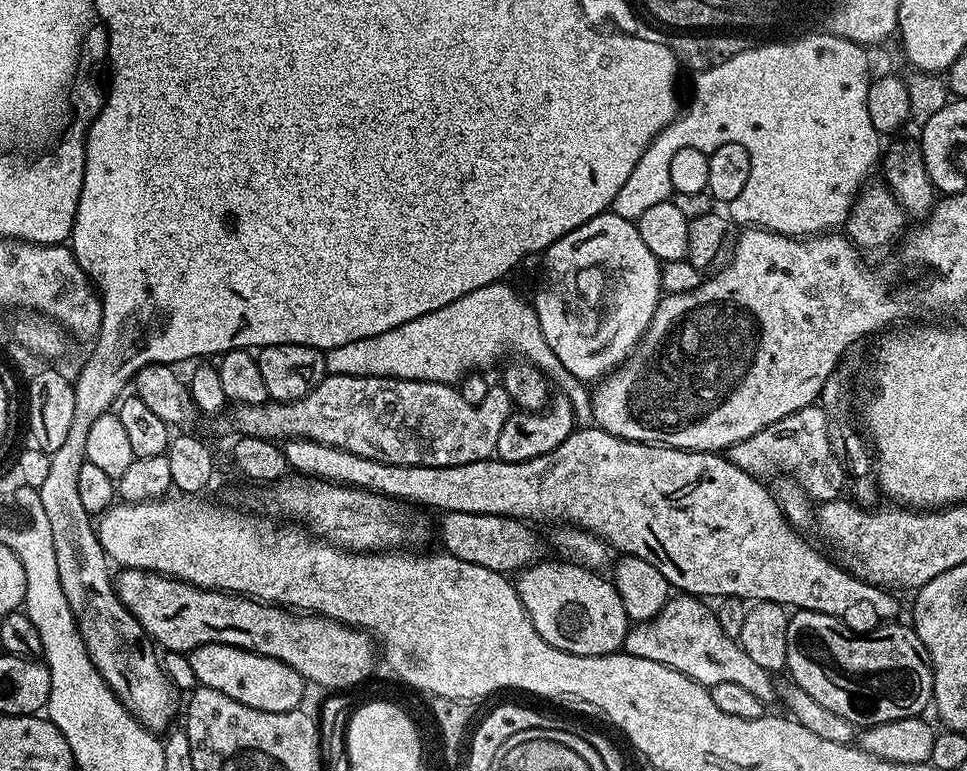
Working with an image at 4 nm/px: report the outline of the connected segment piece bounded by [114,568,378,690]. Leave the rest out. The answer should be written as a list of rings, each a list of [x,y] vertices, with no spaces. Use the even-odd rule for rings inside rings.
[[[125,568],[114,576],[118,598],[134,614],[134,618],[142,626],[144,635],[155,642],[164,652],[176,651],[185,654],[194,651],[198,646],[207,644],[225,644],[242,650],[250,650],[254,654],[262,654],[274,658],[278,662],[286,662],[309,685],[317,684],[328,690],[352,690],[372,672],[376,660],[378,664],[378,648],[367,631],[352,628],[349,624],[339,624],[336,620],[327,620],[315,614],[297,614],[287,608],[274,604],[261,604],[250,596],[238,596],[231,592],[215,592],[209,588],[199,588],[172,576],[163,576],[161,572],[147,572],[137,568]]]

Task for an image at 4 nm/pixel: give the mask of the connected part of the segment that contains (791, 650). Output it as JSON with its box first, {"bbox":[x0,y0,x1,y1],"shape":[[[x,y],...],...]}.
{"bbox":[786,610,932,729],"shape":[[[796,610],[789,615],[786,626],[786,672],[794,683],[812,692],[814,701],[826,706],[834,714],[861,729],[872,728],[876,724],[894,722],[902,718],[920,716],[924,707],[932,704],[932,663],[928,661],[928,651],[922,646],[916,629],[907,623],[889,622],[880,625],[871,634],[861,634],[850,630],[843,622],[833,616]]]}

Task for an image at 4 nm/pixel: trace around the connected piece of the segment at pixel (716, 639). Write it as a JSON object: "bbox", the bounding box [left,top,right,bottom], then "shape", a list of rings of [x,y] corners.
{"bbox":[623,594,778,706],"shape":[[[687,594],[673,595],[654,614],[654,618],[633,623],[624,639],[623,651],[638,658],[650,658],[650,662],[662,662],[662,666],[670,666],[686,678],[704,685],[711,690],[718,682],[735,682],[745,690],[750,690],[754,698],[758,698],[765,706],[771,705],[778,696],[777,685],[772,685],[770,672],[758,666],[746,654],[737,641],[723,633],[722,626],[715,611],[707,608],[703,599]]]}

